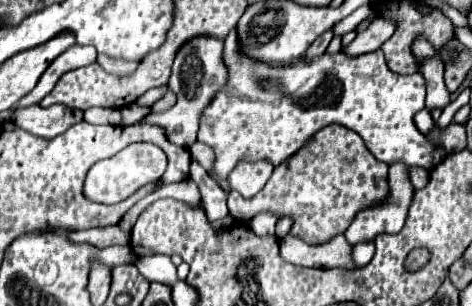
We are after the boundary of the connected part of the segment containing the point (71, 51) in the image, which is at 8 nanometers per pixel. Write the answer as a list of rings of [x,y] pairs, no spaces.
[[[71,45],[67,51],[63,51],[43,73],[43,77],[39,79],[39,83],[35,85],[35,89],[31,93],[27,93],[17,107],[29,107],[33,103],[39,103],[47,93],[51,93],[51,89],[55,87],[55,83],[59,81],[59,77],[67,71],[85,67],[95,63],[97,51],[93,47],[81,47],[81,45]]]

